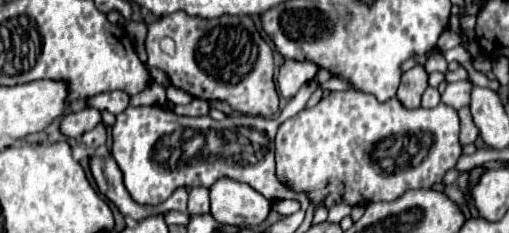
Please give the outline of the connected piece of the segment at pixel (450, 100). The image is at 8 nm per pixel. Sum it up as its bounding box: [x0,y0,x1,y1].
[441,81,473,109]

